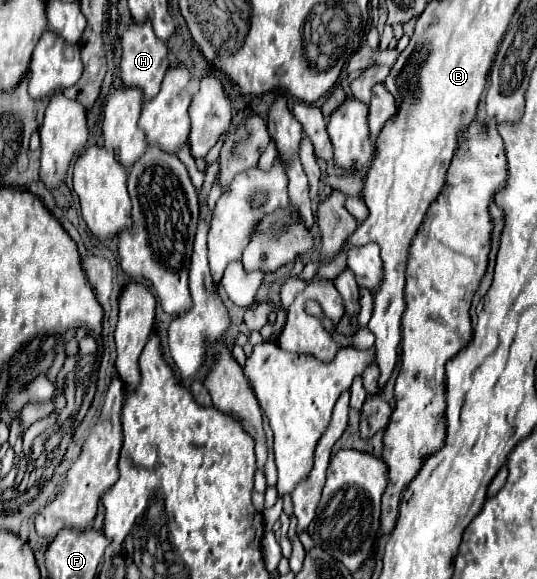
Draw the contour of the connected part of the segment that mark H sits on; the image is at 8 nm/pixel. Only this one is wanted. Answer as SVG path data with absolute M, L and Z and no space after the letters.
M143 21L143 23L133 23L121 37L121 45L123 45L123 57L121 57L121 79L125 85L131 87L139 87L145 95L145 99L155 97L155 93L159 93L161 81L165 71L169 69L169 51L167 45L163 41L159 41L151 29L151 21Z

